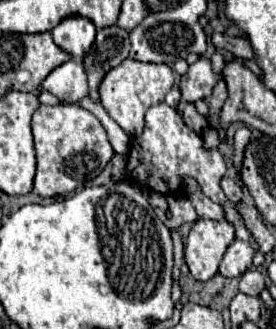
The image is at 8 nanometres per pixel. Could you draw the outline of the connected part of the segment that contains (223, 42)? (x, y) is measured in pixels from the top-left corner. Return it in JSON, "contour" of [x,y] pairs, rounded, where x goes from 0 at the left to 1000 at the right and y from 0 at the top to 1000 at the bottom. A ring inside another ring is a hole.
{"contour":[[[775,103],[768,134],[783,146],[819,152],[819,158],[870,170],[870,176],[928,176],[920,146],[913,146],[906,122],[891,122],[891,116],[833,116],[833,109],[812,109],[812,103]]]}

